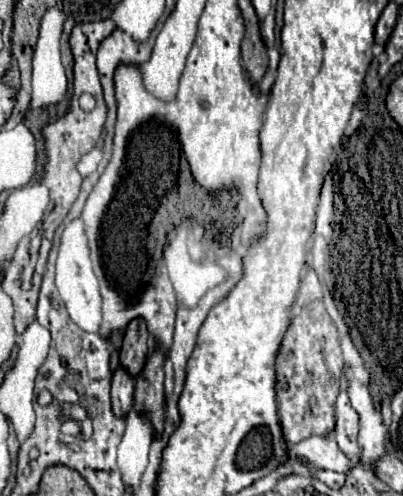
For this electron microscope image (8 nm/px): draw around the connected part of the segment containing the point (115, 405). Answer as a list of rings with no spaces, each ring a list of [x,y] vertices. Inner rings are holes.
[[[118,366],[112,374],[112,410],[116,416],[126,416],[132,408],[132,394],[134,394],[134,378]]]

